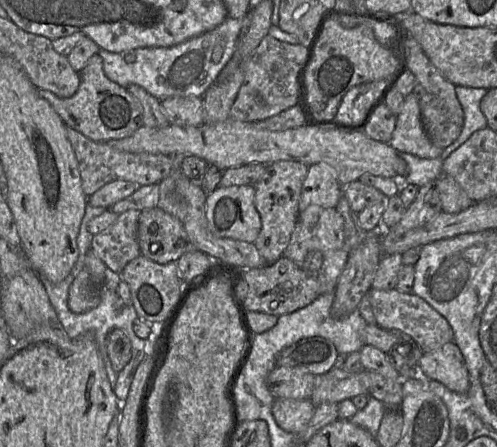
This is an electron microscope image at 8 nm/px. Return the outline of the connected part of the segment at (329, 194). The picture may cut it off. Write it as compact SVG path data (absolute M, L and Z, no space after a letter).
M325 163L308 166L299 200L299 214L309 206L336 208L341 196L341 184L335 171Z

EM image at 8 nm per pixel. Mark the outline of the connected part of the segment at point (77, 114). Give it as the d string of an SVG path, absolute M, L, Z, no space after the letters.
M98 53L91 56L79 72L79 86L71 97L60 98L42 89L38 89L38 94L52 106L65 125L95 142L128 137L143 125L142 109L137 100L126 88L106 77Z

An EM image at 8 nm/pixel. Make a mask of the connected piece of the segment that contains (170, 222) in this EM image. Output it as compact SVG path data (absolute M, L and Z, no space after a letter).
M157 207L140 211L138 241L141 255L159 264L176 263L192 248L181 221Z

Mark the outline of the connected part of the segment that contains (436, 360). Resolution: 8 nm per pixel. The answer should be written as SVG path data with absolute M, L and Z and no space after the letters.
M455 342L423 353L417 370L424 379L438 381L456 393L466 393L470 387L464 357Z

